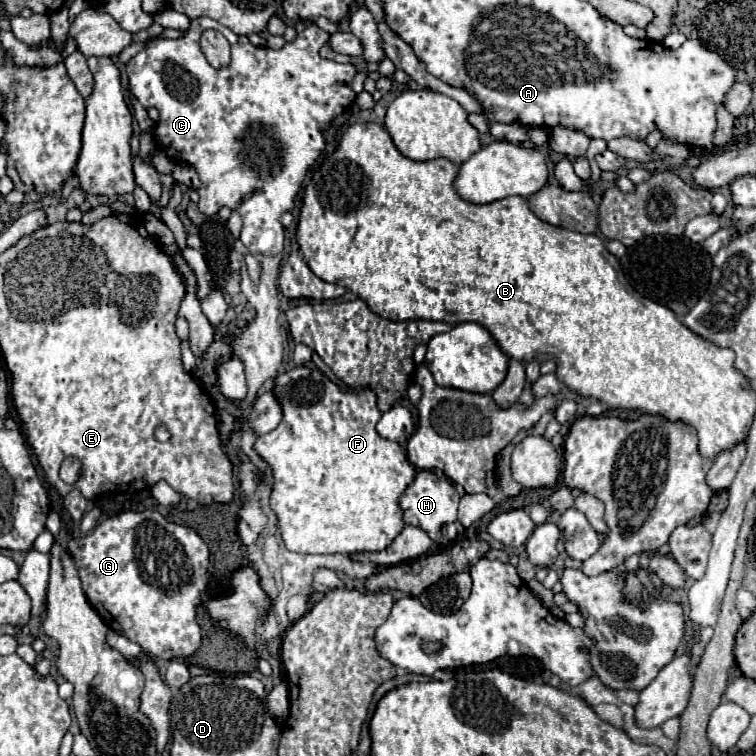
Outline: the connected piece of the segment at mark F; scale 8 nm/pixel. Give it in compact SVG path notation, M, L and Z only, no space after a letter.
M299 365L291 371L285 371L281 375L275 377L273 381L273 389L271 393L275 395L275 399L281 405L283 411L283 419L281 423L267 435L259 435L253 449L259 453L259 457L271 467L273 471L273 489L271 489L271 497L269 497L269 505L277 515L277 523L279 523L279 533L285 541L285 547L289 551L299 551L299 553L355 553L355 551L383 551L383 547L387 547L387 543L391 543L391 539L395 539L395 535L399 535L399 531L403 531L403 513L399 511L399 505L395 503L395 499L399 499L399 495L403 493L403 487L407 487L407 483L411 483L411 479L415 479L415 467L407 461L403 449L399 443L391 443L383 437L379 437L379 433L375 431L377 421L381 419L381 411L377 409L377 399L375 393L369 389L363 391L343 391L339 389L327 375L323 375L317 367L311 365Z

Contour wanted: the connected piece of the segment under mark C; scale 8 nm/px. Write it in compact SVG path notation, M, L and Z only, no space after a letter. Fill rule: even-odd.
M199 17L191 21L191 27L183 37L151 39L139 55L127 61L129 91L145 109L159 109L159 123L155 129L157 145L165 147L167 155L171 155L173 161L195 167L201 179L199 211L209 217L215 215L215 211L219 211L219 207L223 205L237 211L241 209L241 203L245 199L245 215L241 215L241 243L251 253L277 255L283 251L285 229L281 225L281 215L295 207L295 199L307 171L325 149L325 133L331 127L331 121L355 101L351 81L357 69L351 63L343 65L319 55L319 49L323 47L323 41L327 41L327 37L329 33L311 23L303 31L299 31L295 41L285 43L285 47L281 49L255 47L247 37L235 35L215 19ZM207 29L221 31L229 41L231 63L227 69L213 69L201 53L199 37ZM255 123L259 123L261 127L271 127L269 145L267 139L251 139L249 135L245 137L245 131L249 131L249 127Z

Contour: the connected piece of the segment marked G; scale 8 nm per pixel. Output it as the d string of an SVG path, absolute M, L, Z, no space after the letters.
M129 511L101 521L85 537L71 539L67 549L75 557L89 603L109 629L139 643L141 649L149 653L149 659L185 659L199 649L201 627L195 611L201 605L201 593L207 585L209 549L195 529L167 521L159 511Z

